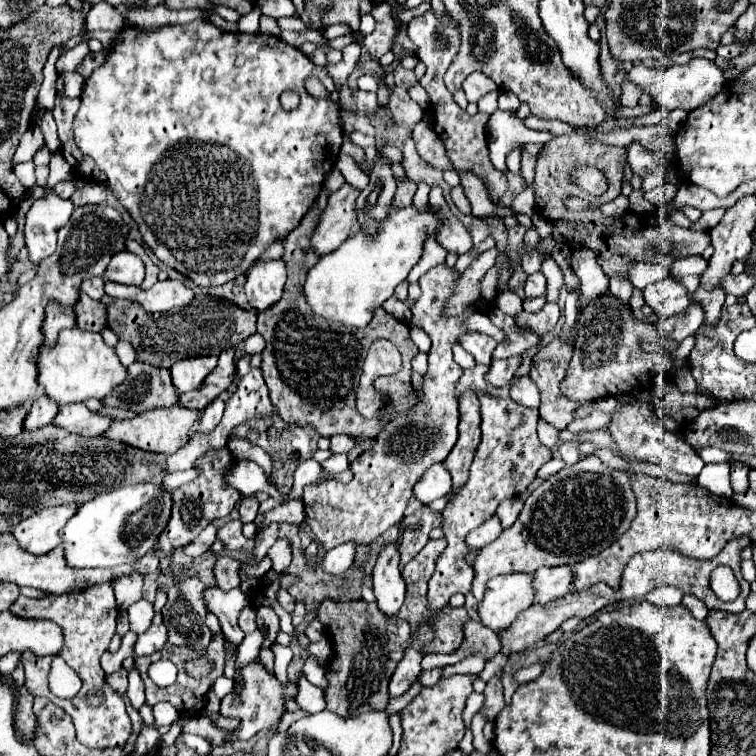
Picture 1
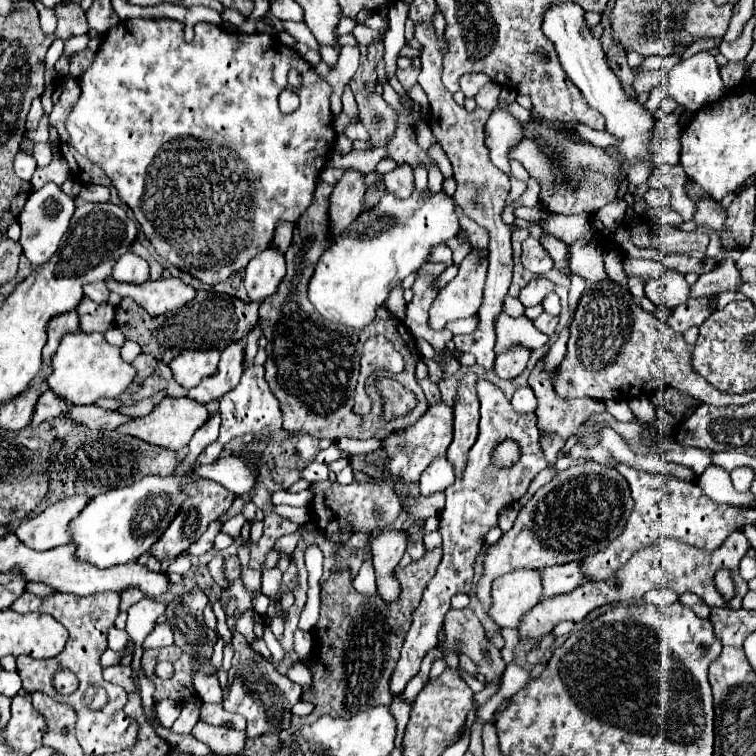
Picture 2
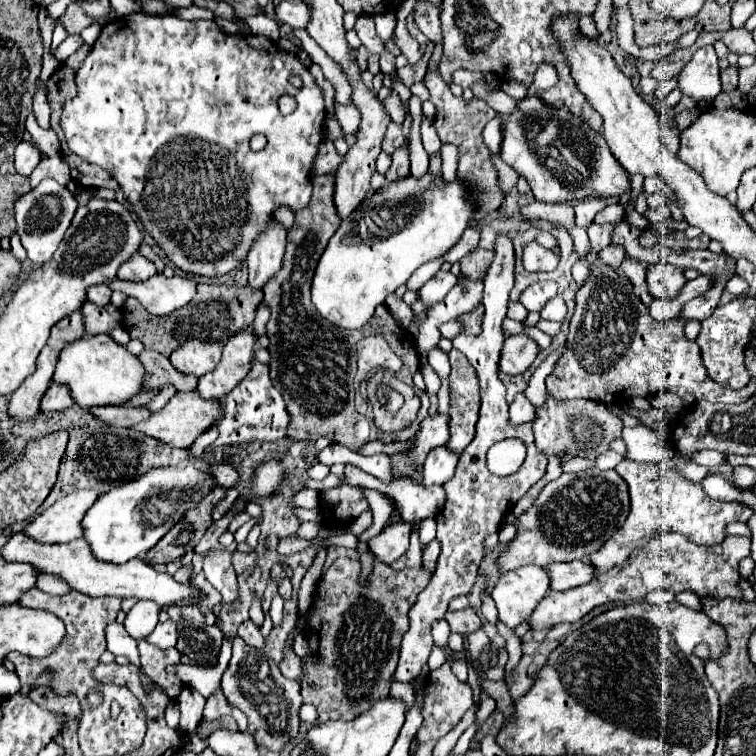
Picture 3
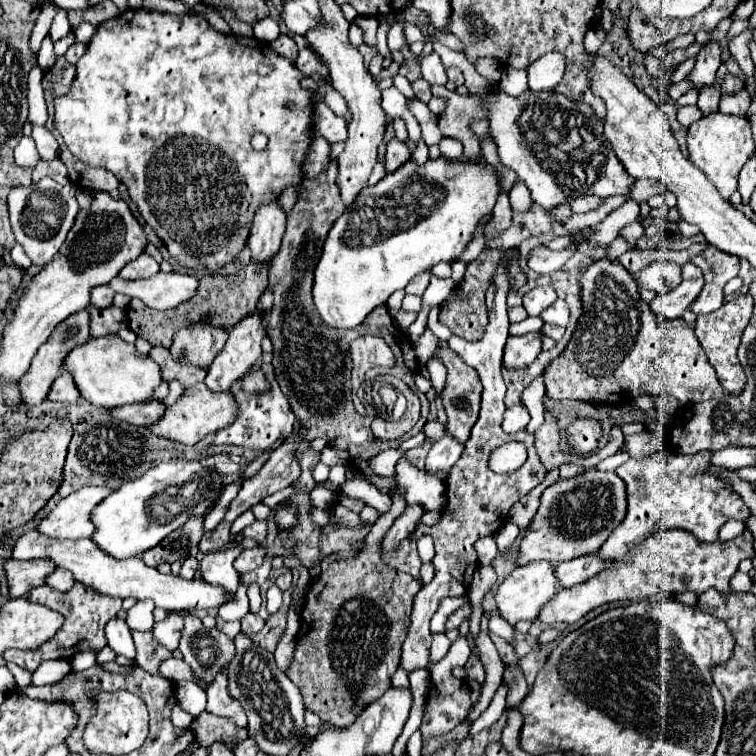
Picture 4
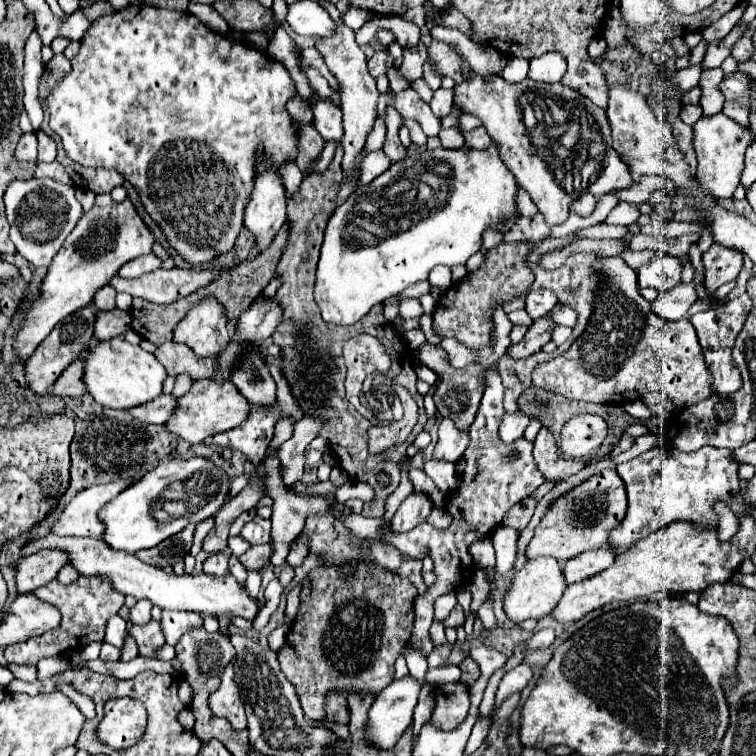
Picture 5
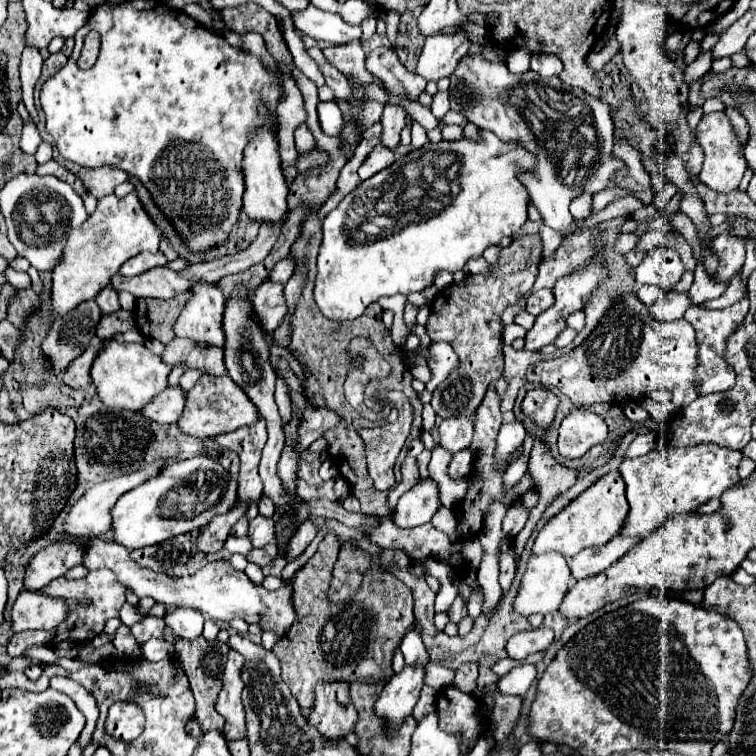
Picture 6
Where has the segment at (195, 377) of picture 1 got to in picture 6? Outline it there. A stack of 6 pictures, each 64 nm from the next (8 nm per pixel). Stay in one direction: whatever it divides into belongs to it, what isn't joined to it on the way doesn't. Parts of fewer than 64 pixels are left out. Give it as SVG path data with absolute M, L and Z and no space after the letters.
M196 284L190 292L192 298L176 320L174 334L178 338L194 340L198 348L224 348L224 296L220 296L220 290L214 284Z

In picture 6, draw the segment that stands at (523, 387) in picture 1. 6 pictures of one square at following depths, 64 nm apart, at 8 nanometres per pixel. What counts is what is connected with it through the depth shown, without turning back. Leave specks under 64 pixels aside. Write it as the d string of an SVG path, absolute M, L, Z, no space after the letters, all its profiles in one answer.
M512 420L500 426L498 444L496 444L496 464L502 464L510 458L510 454L524 442L526 428L520 420Z

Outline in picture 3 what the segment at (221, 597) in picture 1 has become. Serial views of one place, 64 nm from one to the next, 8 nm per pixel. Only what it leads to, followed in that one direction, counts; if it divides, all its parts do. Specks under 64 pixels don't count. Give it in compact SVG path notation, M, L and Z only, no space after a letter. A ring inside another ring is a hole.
M240 636L234 638L232 658L222 676L222 692L230 706L240 708L248 716L250 734L258 744L266 746L268 750L282 750L282 746L296 734L300 722L298 708L302 706L300 684L284 678L278 666L262 650L248 646ZM262 698L268 698L268 718L264 718L258 710Z

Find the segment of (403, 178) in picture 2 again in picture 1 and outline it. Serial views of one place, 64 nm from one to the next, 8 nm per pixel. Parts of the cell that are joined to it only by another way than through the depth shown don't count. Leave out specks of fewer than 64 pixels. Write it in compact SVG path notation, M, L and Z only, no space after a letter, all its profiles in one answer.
M396 180L398 182L398 190L394 196L394 206L396 208L404 208L412 204L412 198L416 194L416 184L410 180Z

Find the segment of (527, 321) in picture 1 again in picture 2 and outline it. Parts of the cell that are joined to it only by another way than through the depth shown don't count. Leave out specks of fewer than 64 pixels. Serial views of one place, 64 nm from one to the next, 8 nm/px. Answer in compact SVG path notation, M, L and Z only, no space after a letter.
M542 312L538 318L532 320L532 324L544 332L544 334L554 334L556 332L556 326L558 326L558 316L552 316L548 312Z

